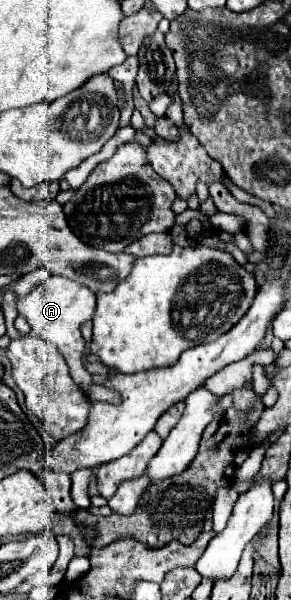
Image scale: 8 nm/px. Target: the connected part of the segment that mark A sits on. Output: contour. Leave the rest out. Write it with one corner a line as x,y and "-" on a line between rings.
51,276
45,286
41,284
31,294
21,296
17,302
17,308
19,308
19,314
27,318
29,326
31,326
31,336
39,336
39,338
45,338
47,342
53,342
53,346
57,346
59,352
63,354
63,358
71,370
71,378
79,386
89,388
93,384
93,380
91,380
91,374
83,366
85,340
81,336
79,326
93,318
95,294
87,286
81,286
75,280
69,280
63,276

